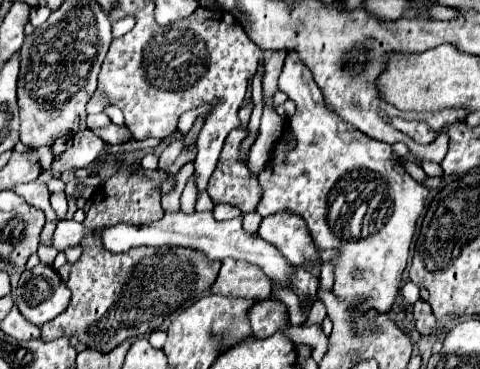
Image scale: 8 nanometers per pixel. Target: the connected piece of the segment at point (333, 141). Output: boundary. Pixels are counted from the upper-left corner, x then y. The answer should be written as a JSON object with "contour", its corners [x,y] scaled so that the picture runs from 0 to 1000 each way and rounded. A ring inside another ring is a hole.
{"contour":[[[619,144],[598,149],[577,236],[594,247],[602,268],[619,285],[615,312],[598,333],[615,377],[615,404],[602,409],[590,425],[590,436],[573,436],[577,425],[569,425],[569,436],[552,442],[540,474],[540,496],[548,507],[548,539],[535,556],[535,577],[544,577],[544,588],[577,572],[610,572],[627,583],[640,599],[652,659],[665,680],[706,675],[706,696],[694,707],[702,718],[694,794],[702,805],[727,805],[727,810],[756,799],[765,810],[760,821],[765,832],[777,832],[790,848],[810,848],[835,778],[835,745],[848,724],[856,642],[865,631],[869,588],[885,561],[894,512],[840,463],[810,388],[769,377],[765,366],[748,360],[731,333],[719,333],[694,295],[677,285],[669,241],[656,230],[648,192],[619,160]]]}

